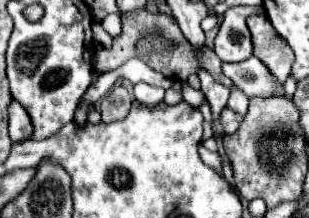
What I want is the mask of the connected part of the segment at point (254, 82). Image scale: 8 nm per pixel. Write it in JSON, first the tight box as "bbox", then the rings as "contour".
{"bbox":[224,58,284,98],"contour":[[[248,58],[240,64],[224,64],[224,76],[228,76],[248,98],[268,98],[268,96],[284,96],[284,84],[272,78],[272,72],[256,58]]]}

